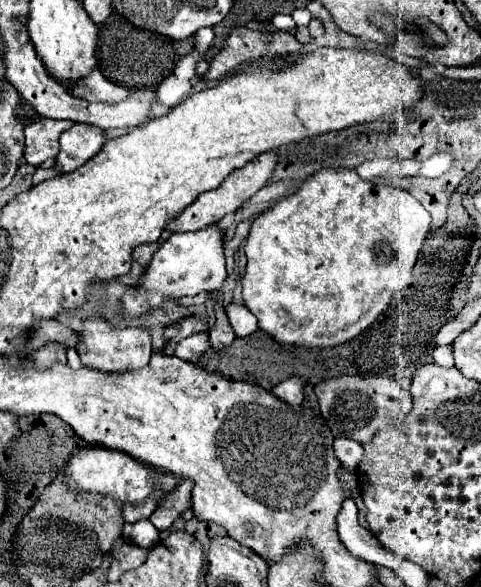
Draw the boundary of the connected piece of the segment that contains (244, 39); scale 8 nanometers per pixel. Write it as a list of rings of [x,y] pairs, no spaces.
[[[234,28],[226,38],[222,50],[212,58],[206,80],[220,80],[224,74],[240,66],[240,62],[256,62],[260,58],[280,58],[300,52],[302,44],[290,32],[254,32],[248,28]]]

